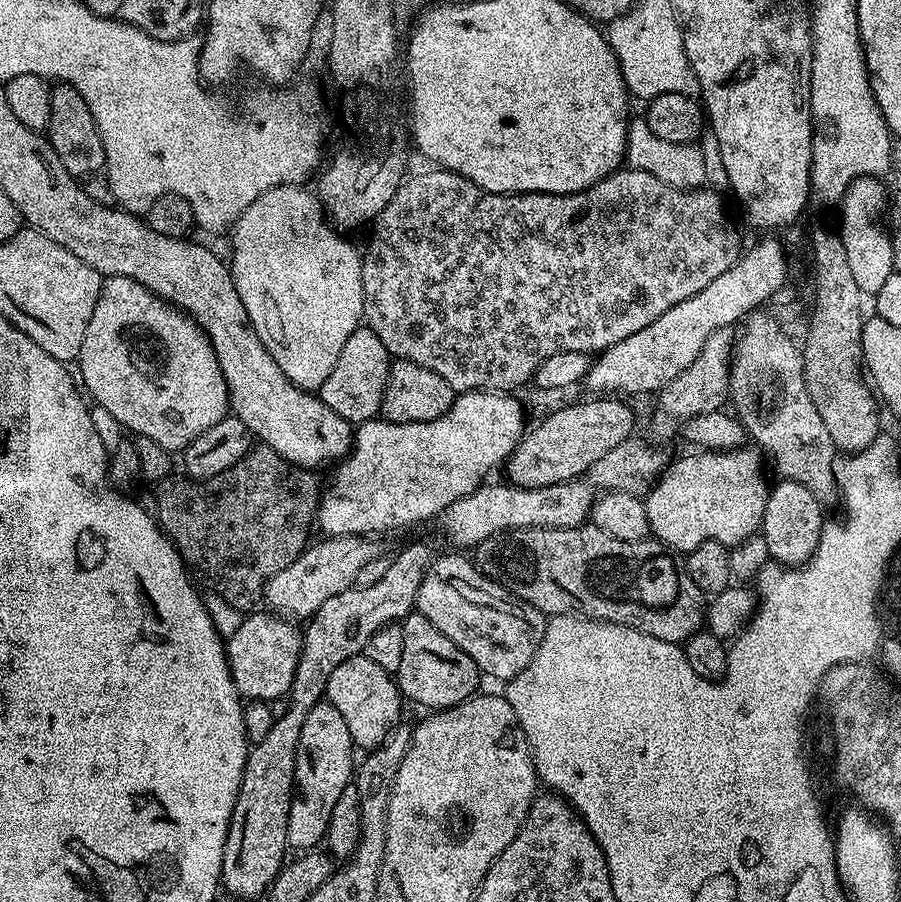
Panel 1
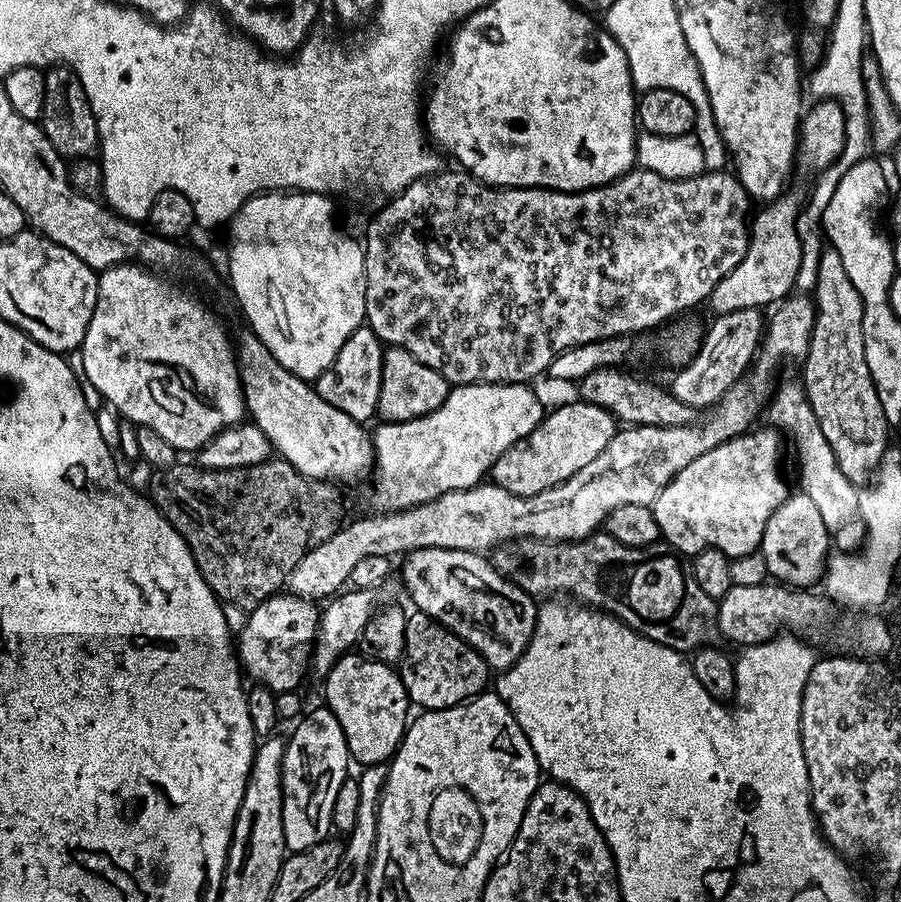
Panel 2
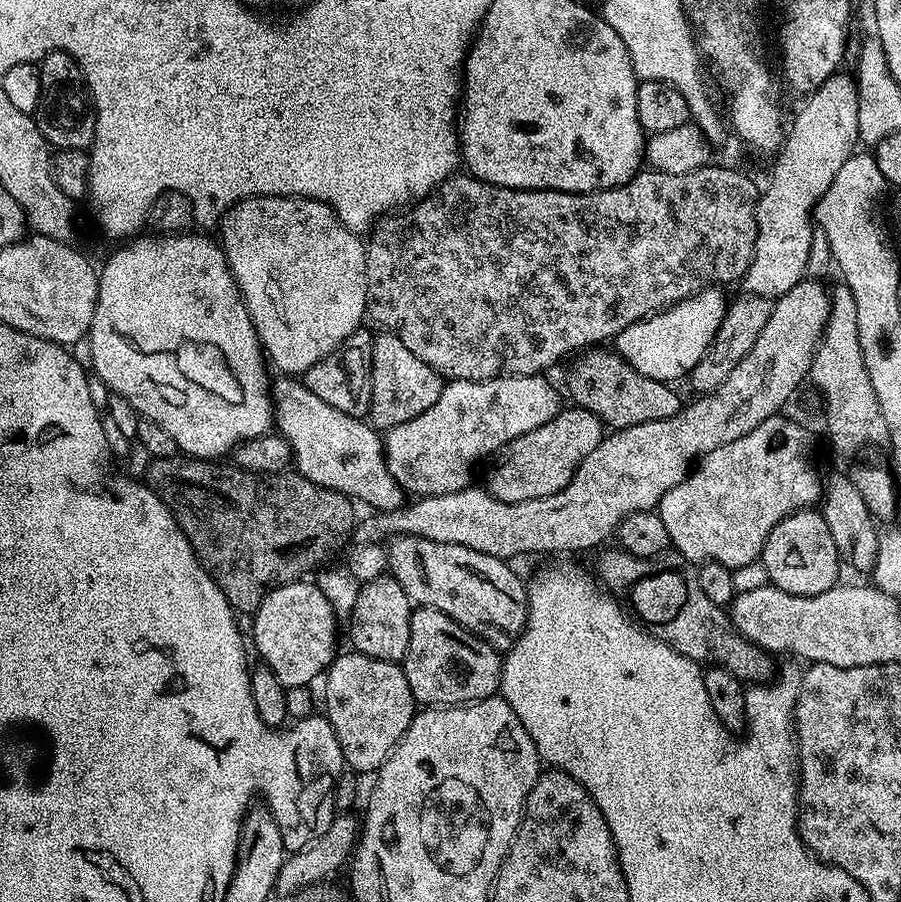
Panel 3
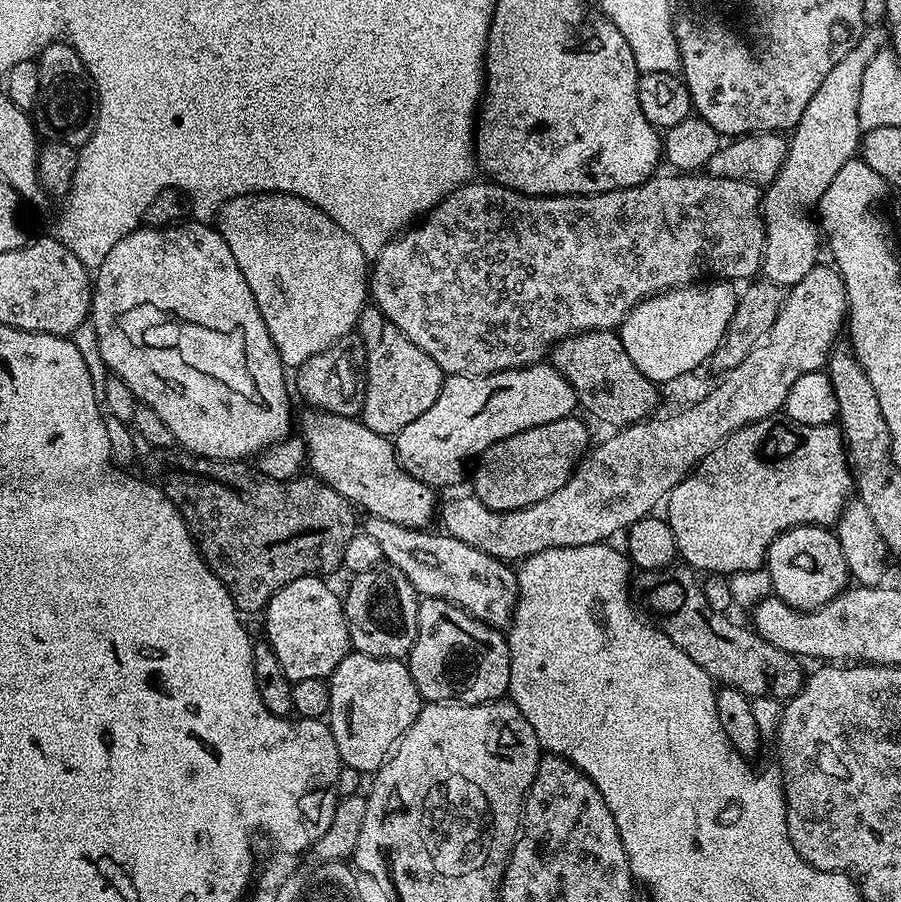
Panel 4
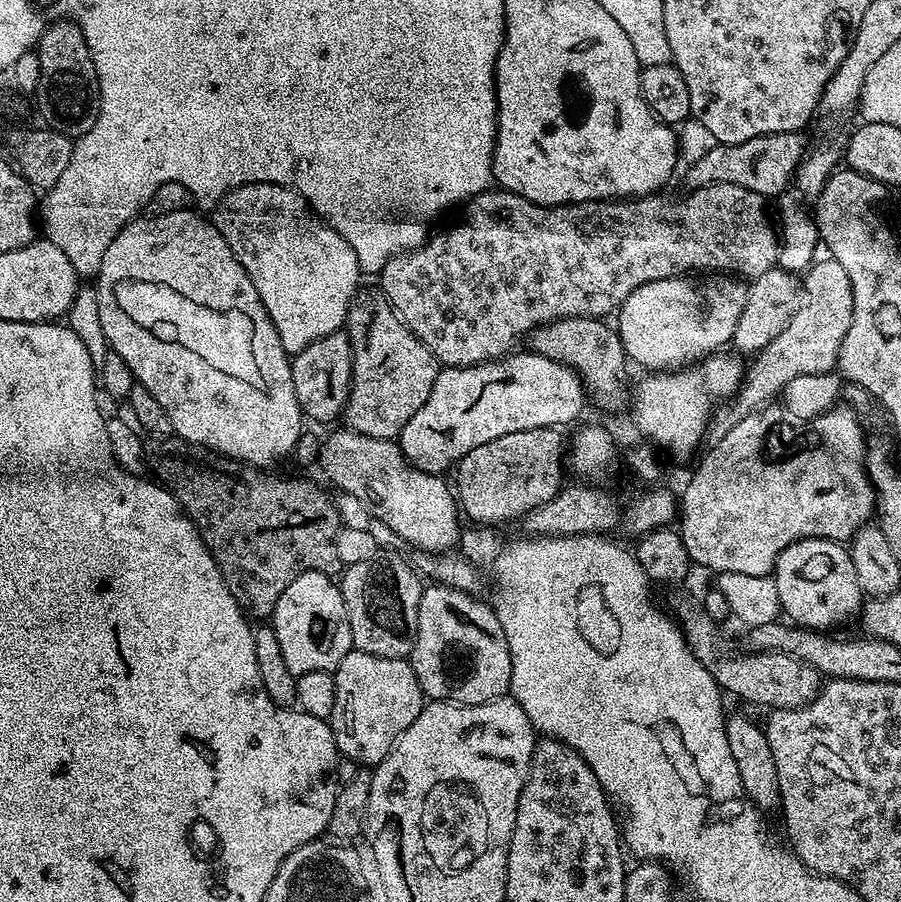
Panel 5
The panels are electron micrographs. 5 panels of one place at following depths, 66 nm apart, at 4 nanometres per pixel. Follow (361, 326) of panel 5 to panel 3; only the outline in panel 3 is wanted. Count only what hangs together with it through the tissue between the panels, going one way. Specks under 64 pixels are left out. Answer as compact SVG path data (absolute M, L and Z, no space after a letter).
M380 330L372 342L372 406L370 420L377 429L387 430L418 418L422 410L430 410L438 402L442 377L418 354L414 354L393 332Z

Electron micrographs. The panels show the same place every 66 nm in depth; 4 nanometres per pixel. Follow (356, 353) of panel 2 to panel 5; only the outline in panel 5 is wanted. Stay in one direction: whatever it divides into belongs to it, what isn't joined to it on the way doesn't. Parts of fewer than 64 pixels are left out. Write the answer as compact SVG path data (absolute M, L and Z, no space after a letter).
M347 331L326 334L291 357L294 394L309 421L332 420L341 415L352 390L352 343Z

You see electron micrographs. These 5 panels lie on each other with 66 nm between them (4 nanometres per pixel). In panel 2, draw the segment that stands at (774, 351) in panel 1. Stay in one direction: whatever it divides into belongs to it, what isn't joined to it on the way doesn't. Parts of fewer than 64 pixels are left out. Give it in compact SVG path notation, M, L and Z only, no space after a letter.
M788 380L775 387L766 406L767 423L785 435L789 434L796 452L796 464L798 466L799 491L805 492L808 498L813 499L822 522L826 525L831 543L842 552L857 551L864 543L865 522L862 518L861 507L858 506L860 497L857 485L842 474L834 457L834 450L830 442L818 425L818 418L809 404L808 396L799 381Z

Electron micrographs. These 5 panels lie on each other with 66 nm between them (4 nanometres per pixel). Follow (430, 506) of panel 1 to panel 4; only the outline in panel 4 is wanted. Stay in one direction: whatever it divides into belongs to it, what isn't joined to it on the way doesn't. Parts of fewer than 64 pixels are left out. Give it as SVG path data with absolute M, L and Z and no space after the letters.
M548 362L489 376L448 376L438 398L434 398L434 406L394 438L396 461L434 490L448 488L463 478L464 463L479 457L491 444L510 438L510 434L571 416L577 408L570 382Z

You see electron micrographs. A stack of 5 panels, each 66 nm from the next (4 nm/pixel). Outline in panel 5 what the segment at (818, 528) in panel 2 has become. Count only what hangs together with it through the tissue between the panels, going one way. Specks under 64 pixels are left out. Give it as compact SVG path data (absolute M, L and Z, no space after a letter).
M795 540L776 560L774 579L783 615L805 630L828 630L824 628L832 628L852 615L853 619L866 600L859 588L849 549L834 540Z

